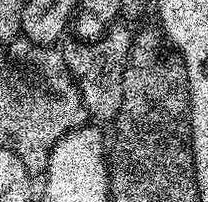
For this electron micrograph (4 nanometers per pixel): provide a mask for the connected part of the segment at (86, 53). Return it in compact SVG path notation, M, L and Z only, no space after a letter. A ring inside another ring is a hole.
M117 21L111 24L103 35L91 41L72 37L72 40L69 38L63 44L64 60L78 85L78 93L82 93L84 108L93 120L115 120L117 113L122 109L122 77L126 73L134 38L133 28L128 27L131 26L127 22Z

